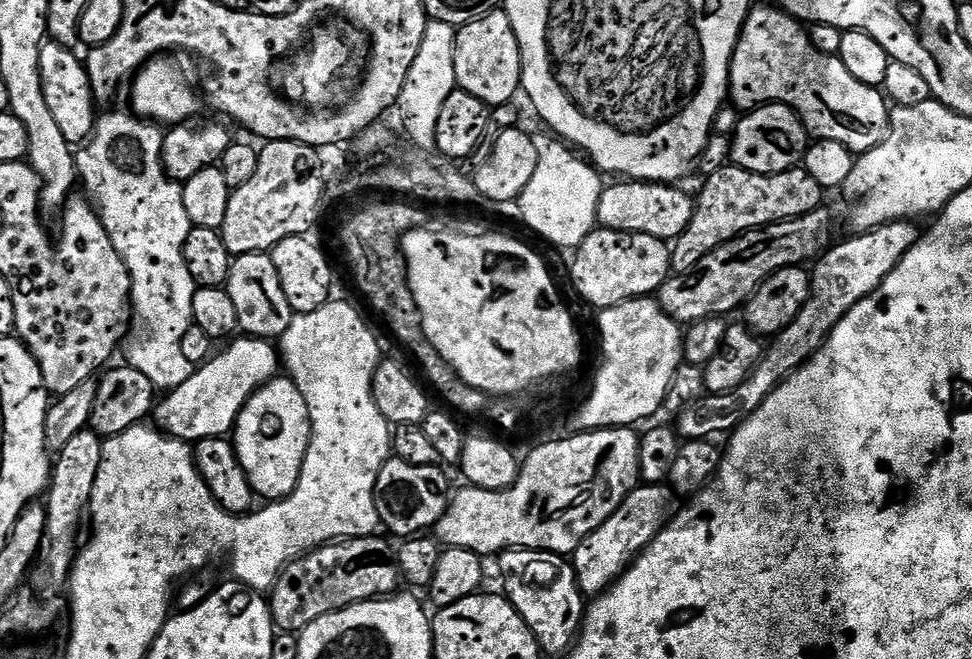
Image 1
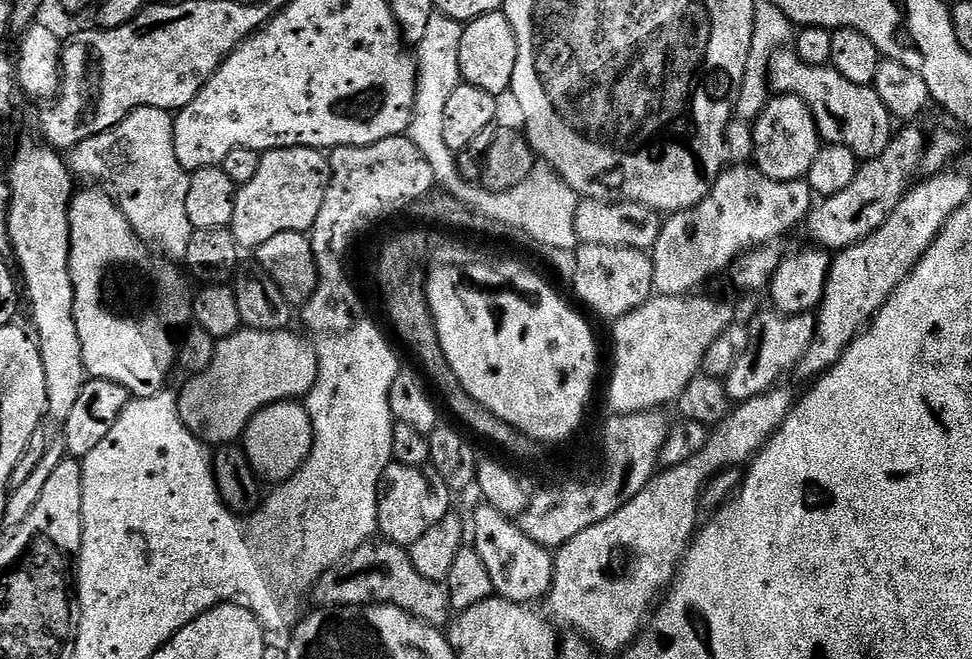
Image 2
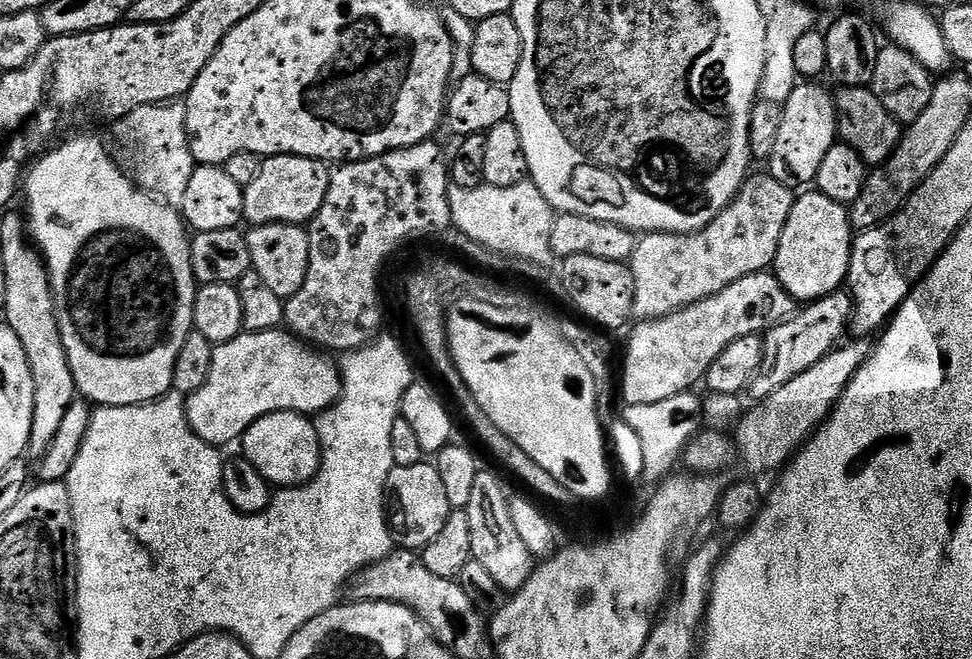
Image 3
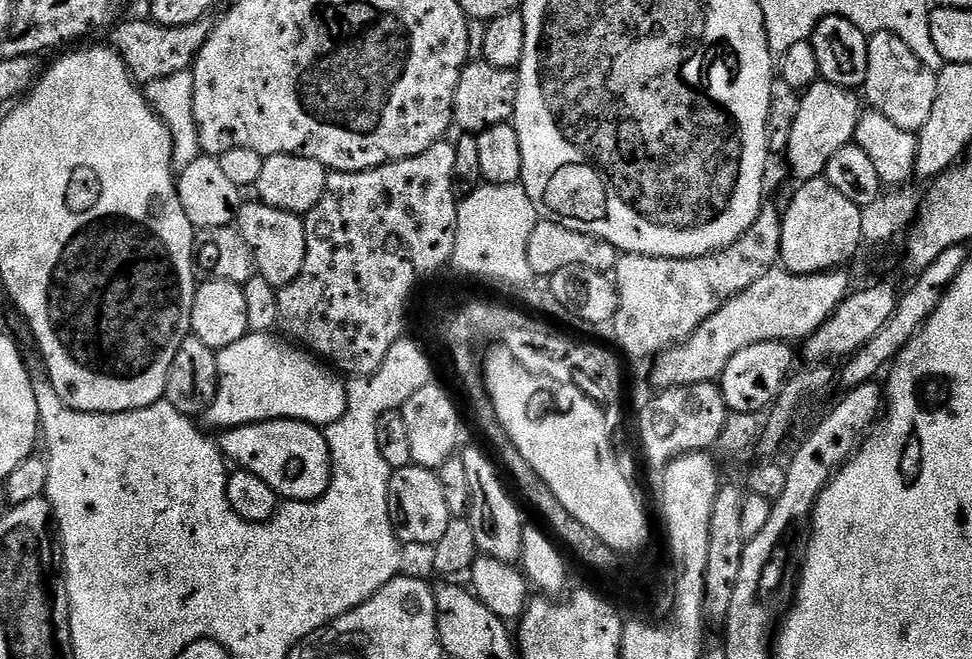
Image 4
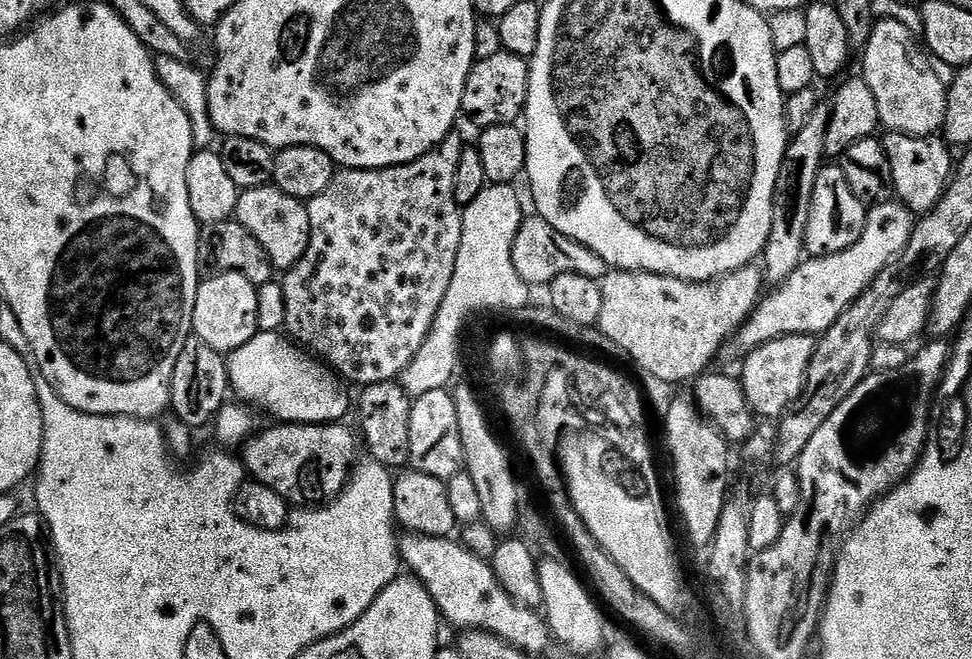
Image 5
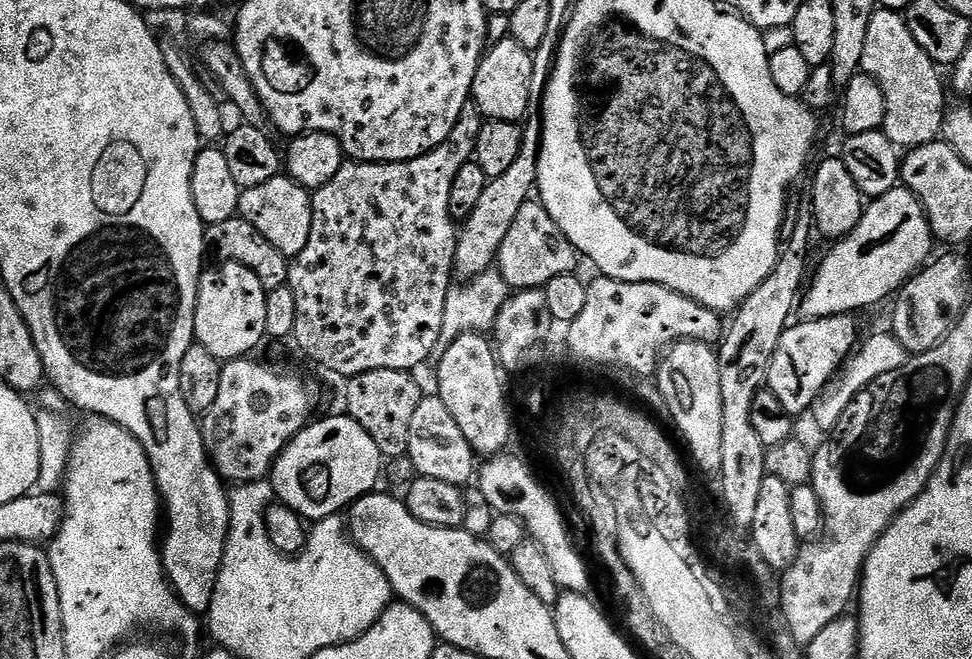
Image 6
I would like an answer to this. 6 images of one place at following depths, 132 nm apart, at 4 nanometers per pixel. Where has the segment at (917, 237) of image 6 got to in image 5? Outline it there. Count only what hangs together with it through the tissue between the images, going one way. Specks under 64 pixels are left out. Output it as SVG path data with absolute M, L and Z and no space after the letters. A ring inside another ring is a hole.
M881 202L869 207L866 212L864 229L858 238L858 242L854 242L854 246L850 246L838 254L814 256L805 259L804 263L796 267L794 274L790 274L782 283L775 285L771 289L772 293L769 296L767 293L760 300L756 305L756 309L749 314L748 320L745 321L740 327L739 332L736 333L734 344L741 348L741 353L747 354L754 351L758 346L783 336L815 337L817 334L823 334L830 326L834 326L838 314L842 314L842 310L850 307L862 294L862 290L866 290L866 286L870 286L870 282L874 278L878 278L880 271L902 251L906 242L909 241L913 227L913 213L909 212L899 202Z

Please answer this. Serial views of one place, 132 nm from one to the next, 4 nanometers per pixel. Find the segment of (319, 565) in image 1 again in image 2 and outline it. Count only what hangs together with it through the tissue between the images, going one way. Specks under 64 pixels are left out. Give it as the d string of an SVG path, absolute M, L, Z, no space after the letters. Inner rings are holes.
M369 542L349 554L347 560L328 568L316 583L314 597L317 605L334 608L359 608L361 606L391 606L409 612L416 620L422 620L433 628L443 629L453 619L454 609L448 597L447 587L438 582L430 582L430 578L422 578L418 570L414 570L414 562L410 562L407 547L387 542Z

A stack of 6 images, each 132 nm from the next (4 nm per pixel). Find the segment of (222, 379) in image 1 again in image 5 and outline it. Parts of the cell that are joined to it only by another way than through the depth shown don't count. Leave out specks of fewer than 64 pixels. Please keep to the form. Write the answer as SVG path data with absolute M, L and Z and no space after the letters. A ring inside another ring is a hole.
M257 331L256 336L250 338L246 346L234 350L227 361L228 382L235 399L261 413L277 416L277 421L286 424L334 424L345 419L349 391L345 381L287 335Z

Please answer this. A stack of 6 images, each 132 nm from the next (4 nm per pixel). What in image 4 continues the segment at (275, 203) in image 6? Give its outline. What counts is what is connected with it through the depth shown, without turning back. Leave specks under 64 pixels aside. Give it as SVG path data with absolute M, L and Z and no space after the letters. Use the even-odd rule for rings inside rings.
M259 199L241 203L234 227L246 238L246 246L250 246L250 254L256 263L256 271L270 286L277 290L285 288L298 274L302 274L302 262L306 262L306 230L304 216L295 212L278 210L274 206L266 206Z

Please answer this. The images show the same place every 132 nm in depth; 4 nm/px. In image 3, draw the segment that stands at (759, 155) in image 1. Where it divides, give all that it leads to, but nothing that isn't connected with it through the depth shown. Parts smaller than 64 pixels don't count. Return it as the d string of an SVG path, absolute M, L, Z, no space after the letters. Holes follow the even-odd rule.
M820 82L797 83L794 94L790 94L790 98L786 98L782 105L782 122L778 129L778 138L774 141L772 156L766 162L767 171L787 188L803 189L815 181L830 146L836 143L838 129L833 93L828 93Z

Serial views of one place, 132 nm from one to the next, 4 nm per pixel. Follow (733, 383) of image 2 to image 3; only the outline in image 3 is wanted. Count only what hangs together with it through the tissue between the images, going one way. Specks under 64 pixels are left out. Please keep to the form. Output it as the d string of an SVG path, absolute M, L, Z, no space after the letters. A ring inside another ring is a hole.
M847 291L832 292L820 300L811 301L805 307L808 308L805 312L797 311L781 324L775 324L763 333L762 366L752 380L751 399L756 402L766 399L774 394L774 390L786 386L786 382L798 378L798 374L806 374L806 370L810 370L814 362L822 362L822 358L831 354L832 349L845 339L849 331L853 307L854 301Z

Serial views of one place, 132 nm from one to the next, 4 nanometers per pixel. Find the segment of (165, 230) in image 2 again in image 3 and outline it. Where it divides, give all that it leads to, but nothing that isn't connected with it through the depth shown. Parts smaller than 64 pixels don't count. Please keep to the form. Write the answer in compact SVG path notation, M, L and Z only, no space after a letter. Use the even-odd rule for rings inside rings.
M165 102L138 106L129 116L119 121L115 128L117 142L128 151L128 156L132 159L132 179L145 192L151 192L166 204L178 206L186 195L190 174L194 174L198 166L188 146L183 103Z

